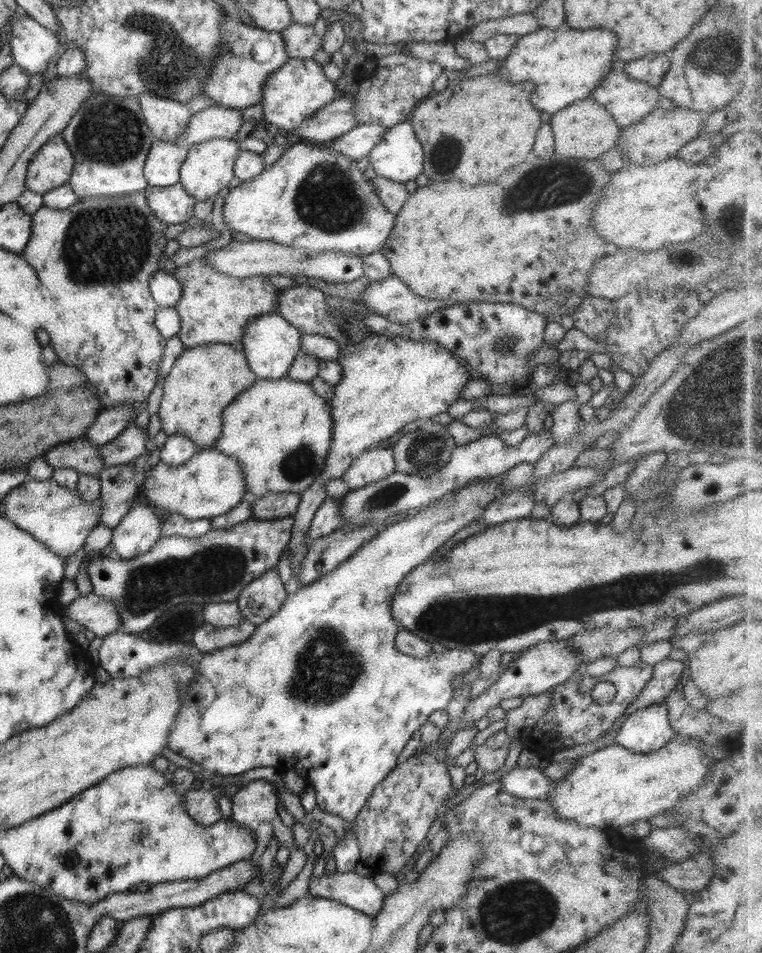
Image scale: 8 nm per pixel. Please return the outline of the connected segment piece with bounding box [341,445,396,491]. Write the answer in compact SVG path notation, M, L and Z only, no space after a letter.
M377 445L354 459L354 463L346 470L341 480L344 480L349 491L354 491L372 482L378 482L395 471L396 464L391 447L381 448Z

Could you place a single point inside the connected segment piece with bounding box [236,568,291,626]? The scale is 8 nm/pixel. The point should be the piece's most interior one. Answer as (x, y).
(263, 597)

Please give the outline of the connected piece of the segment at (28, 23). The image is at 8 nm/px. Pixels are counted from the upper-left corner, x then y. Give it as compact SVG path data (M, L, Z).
M28 16L15 17L10 30L13 61L29 75L52 75L53 68L48 63L61 45L58 36Z

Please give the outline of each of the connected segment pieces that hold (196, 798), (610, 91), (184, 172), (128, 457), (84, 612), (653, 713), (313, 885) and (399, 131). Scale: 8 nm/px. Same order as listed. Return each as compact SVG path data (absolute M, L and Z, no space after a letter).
M209 787L190 788L183 795L185 811L194 822L204 826L212 826L223 818L217 797Z
M610 69L594 87L591 97L604 106L621 127L627 127L658 109L661 94L656 86L632 80L624 71Z
M218 137L191 146L187 149L187 157L179 170L180 184L183 184L184 190L198 202L218 195L222 188L228 187L234 177L234 161L238 152L240 147L236 141Z
M135 422L130 424L114 440L99 448L102 463L106 467L128 465L144 455L148 444L146 442L146 432L147 428L142 429Z
M93 593L79 596L68 606L58 608L56 613L63 618L70 618L86 629L92 630L95 636L102 639L109 634L121 630L121 620L118 611L112 605L114 601L102 599Z
M663 702L633 712L623 721L614 744L640 754L650 754L668 745L676 733L668 722L667 708Z
M355 871L310 877L308 894L334 900L374 916L380 912L386 896L374 884L372 877L361 877Z
M409 121L391 126L368 154L377 176L406 183L422 172L424 151Z

